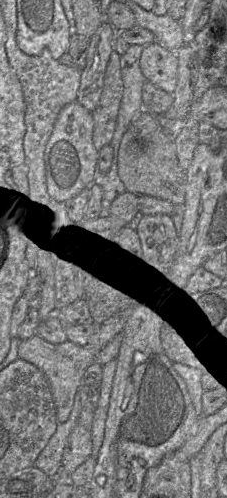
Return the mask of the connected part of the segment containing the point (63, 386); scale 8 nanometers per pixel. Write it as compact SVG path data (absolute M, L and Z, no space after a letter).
M117 316L98 326L98 332L85 345L77 345L69 340L52 344L38 334L19 340L18 358L28 361L40 369L46 376L52 399L56 408L58 423L65 422L71 413L74 398L85 370L97 360L99 352L118 334L122 334L126 325L126 316Z

